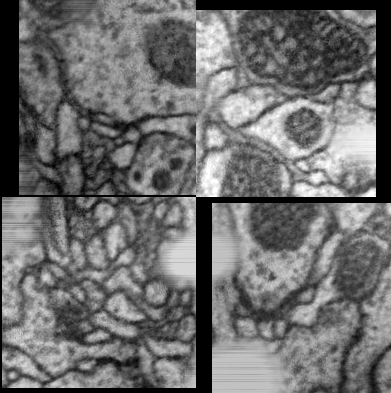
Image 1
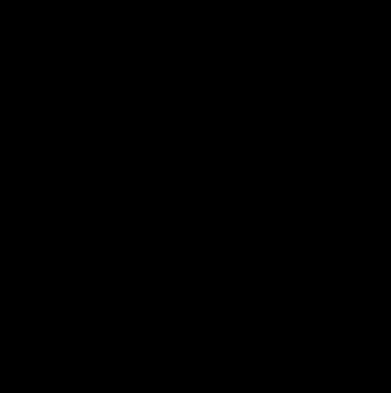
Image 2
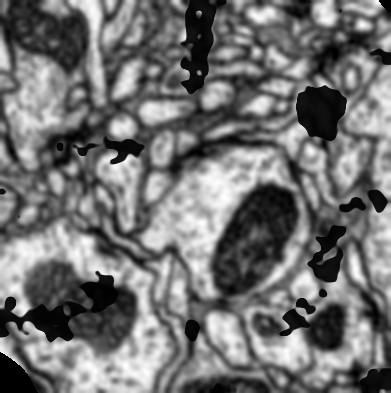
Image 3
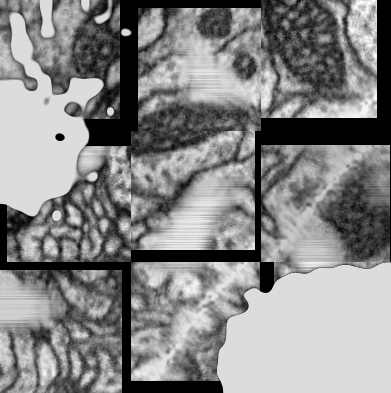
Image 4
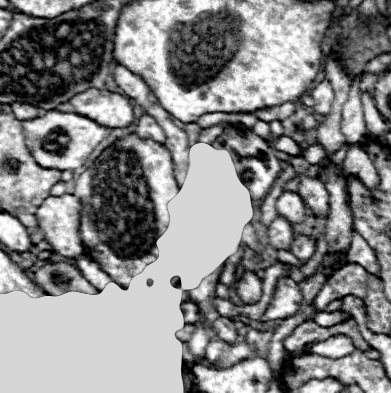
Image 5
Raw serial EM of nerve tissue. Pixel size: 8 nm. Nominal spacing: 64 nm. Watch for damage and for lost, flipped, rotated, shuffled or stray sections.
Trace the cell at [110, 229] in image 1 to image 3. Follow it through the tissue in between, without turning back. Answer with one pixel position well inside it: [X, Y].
[152, 112]

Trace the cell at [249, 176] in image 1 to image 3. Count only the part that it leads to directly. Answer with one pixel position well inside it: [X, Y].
[237, 212]

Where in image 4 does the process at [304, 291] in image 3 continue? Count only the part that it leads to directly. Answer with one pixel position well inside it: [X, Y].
[172, 74]

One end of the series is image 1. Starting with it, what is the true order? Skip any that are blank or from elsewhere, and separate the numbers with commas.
1, 5, 4, 3

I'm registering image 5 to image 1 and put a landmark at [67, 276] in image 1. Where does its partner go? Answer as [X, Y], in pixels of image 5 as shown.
[338, 256]

